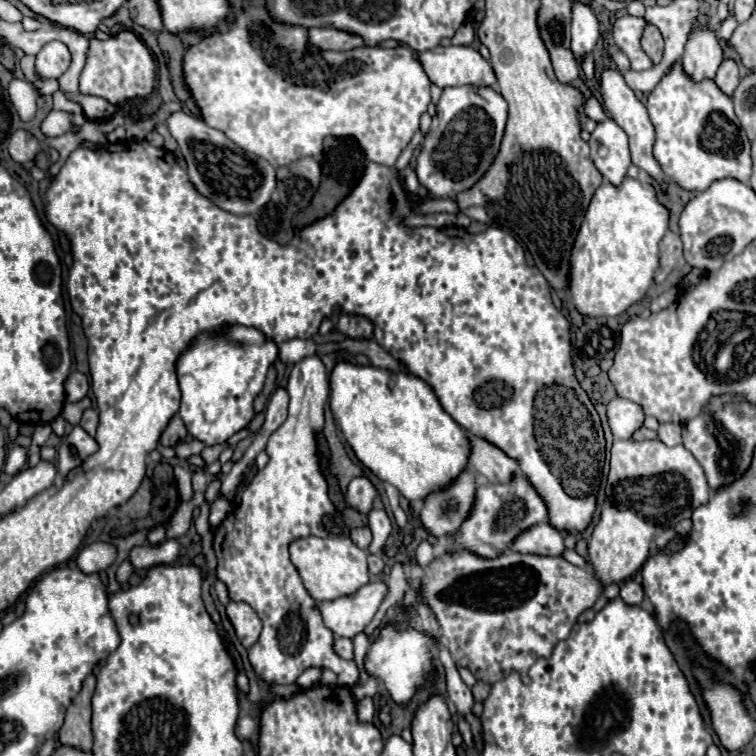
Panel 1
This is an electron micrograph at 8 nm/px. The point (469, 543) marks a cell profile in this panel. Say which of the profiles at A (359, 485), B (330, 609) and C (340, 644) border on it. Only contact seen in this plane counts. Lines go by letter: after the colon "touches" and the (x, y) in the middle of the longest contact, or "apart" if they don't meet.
A: apart
B: apart
C: apart

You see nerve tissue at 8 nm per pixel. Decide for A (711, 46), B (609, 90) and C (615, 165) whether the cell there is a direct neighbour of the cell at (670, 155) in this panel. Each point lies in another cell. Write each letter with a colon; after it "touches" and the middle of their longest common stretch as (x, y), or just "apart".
A: touches (692, 76)
B: touches (653, 141)
C: apart

